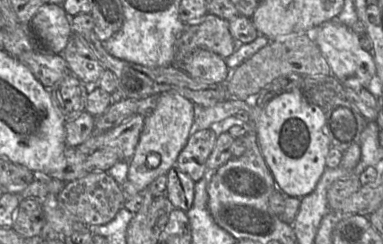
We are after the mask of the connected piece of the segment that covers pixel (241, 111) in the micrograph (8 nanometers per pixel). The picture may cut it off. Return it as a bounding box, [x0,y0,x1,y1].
[191,90,330,198]

